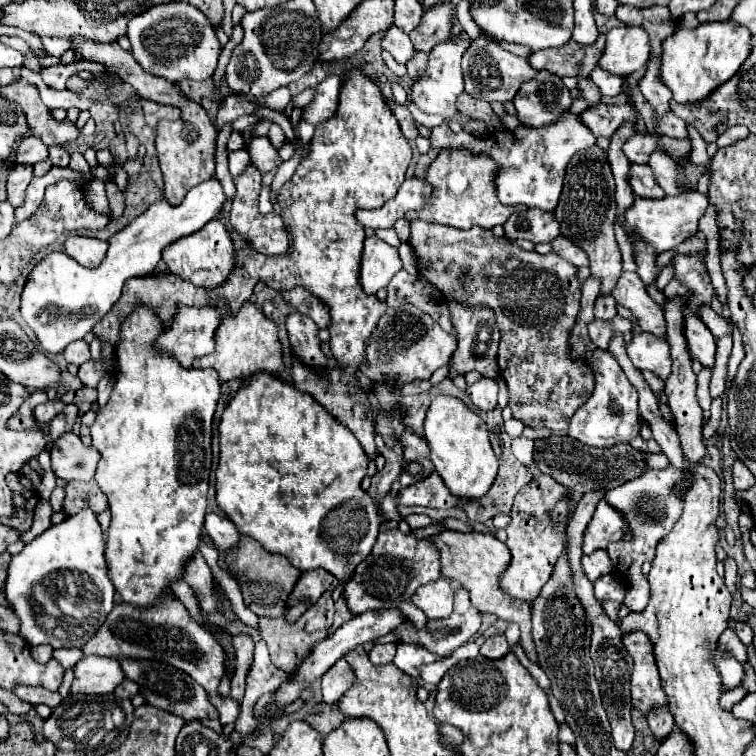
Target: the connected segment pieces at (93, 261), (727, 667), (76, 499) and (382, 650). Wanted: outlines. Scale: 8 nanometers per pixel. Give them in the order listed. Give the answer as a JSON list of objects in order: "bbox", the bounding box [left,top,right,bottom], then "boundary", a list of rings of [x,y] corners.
[{"bbox":[65,235,107,267],"boundary":[[[69,235],[65,241],[65,253],[85,267],[97,267],[107,251],[107,241],[83,235]]]},{"bbox":[715,649,745,689],"boundary":[[[715,649],[715,663],[717,663],[717,669],[723,677],[723,685],[727,689],[733,689],[733,687],[739,687],[745,679],[745,671],[743,667],[737,663],[735,657],[729,657],[729,655],[723,655],[719,649]]]},{"bbox":[63,481,107,515],"boundary":[[[97,481],[69,483],[65,487],[63,509],[69,515],[73,515],[73,513],[79,513],[85,507],[91,507],[95,513],[105,511],[107,509],[107,497],[105,497],[105,493],[97,487]]]},{"bbox":[369,643,395,665],"boundary":[[[385,643],[385,645],[373,645],[373,649],[369,651],[369,661],[373,665],[385,665],[393,661],[395,655],[395,643]]]}]

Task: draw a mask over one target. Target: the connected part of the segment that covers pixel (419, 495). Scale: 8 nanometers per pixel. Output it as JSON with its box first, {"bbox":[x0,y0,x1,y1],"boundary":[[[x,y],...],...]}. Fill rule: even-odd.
{"bbox":[397,473,459,509],"boundary":[[[431,473],[423,481],[417,481],[415,485],[403,487],[397,495],[397,501],[401,505],[421,505],[421,507],[433,507],[433,509],[451,509],[459,505],[459,497],[451,495],[451,491],[445,487],[443,479],[437,473]]]}

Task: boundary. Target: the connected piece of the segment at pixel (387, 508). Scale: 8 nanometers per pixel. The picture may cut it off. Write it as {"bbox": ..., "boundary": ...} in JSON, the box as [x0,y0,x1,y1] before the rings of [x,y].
{"bbox":[381,495,401,521],"boundary":[[[387,495],[387,497],[383,499],[383,503],[381,503],[381,509],[383,509],[383,515],[385,515],[387,519],[395,519],[395,521],[401,521],[401,517],[399,517],[399,513],[397,513],[397,505],[395,505],[395,499],[393,499],[391,495]]]}

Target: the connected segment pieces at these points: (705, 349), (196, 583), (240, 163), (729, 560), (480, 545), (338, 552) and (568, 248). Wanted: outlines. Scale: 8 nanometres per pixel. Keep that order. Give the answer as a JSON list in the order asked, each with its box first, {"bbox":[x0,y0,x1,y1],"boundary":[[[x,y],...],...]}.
[{"bbox":[685,315,715,367],"boundary":[[[685,315],[685,337],[689,343],[689,353],[703,367],[715,367],[715,337],[707,329],[707,325],[691,315]]]},{"bbox":[183,551,219,613],"boundary":[[[195,551],[195,555],[185,563],[183,581],[187,581],[189,587],[197,593],[197,599],[199,599],[199,605],[201,605],[203,611],[213,613],[217,609],[219,601],[211,593],[213,573],[211,573],[209,565],[205,563],[205,559],[203,559],[203,555],[199,551]]]},{"bbox":[229,149,251,177],"boundary":[[[239,149],[239,151],[229,153],[229,173],[231,173],[231,177],[247,171],[249,165],[251,165],[251,157],[249,157],[247,149]]]},{"bbox":[723,557,737,593],"boundary":[[[725,557],[723,565],[725,565],[725,583],[731,587],[731,593],[735,593],[735,581],[737,581],[737,563],[733,561],[733,557]]]},{"bbox":[435,531,537,663],"boundary":[[[443,531],[435,535],[435,543],[441,551],[441,575],[465,587],[471,593],[471,603],[481,613],[493,613],[505,621],[513,621],[521,629],[521,645],[531,663],[537,663],[537,651],[531,639],[531,605],[521,599],[511,599],[503,593],[499,579],[503,571],[509,567],[511,551],[505,543],[495,539],[493,535],[485,533],[457,533],[457,531]]]},{"bbox":[217,373,379,581],"boundary":[[[255,373],[247,379],[247,385],[243,385],[235,397],[229,401],[227,409],[223,411],[221,423],[219,423],[219,437],[221,437],[221,457],[219,457],[219,467],[217,467],[217,503],[223,509],[223,513],[235,523],[235,527],[243,533],[249,535],[253,539],[257,539],[265,549],[269,549],[271,553],[281,553],[289,559],[289,563],[293,567],[297,567],[299,571],[309,571],[309,569],[317,569],[323,567],[329,573],[333,573],[339,581],[347,581],[355,567],[371,553],[373,543],[377,539],[379,533],[379,515],[377,515],[377,507],[373,505],[373,499],[369,499],[369,495],[361,489],[361,481],[367,475],[367,455],[361,447],[361,443],[353,437],[353,433],[341,425],[337,419],[333,419],[315,399],[311,399],[311,395],[305,395],[301,391],[297,391],[293,385],[285,383],[283,379],[271,375],[271,373]]]},{"bbox":[551,235,589,267],"boundary":[[[559,235],[551,245],[553,245],[553,251],[555,251],[559,257],[571,261],[575,267],[589,265],[589,257],[585,255],[585,251],[583,251],[581,247],[573,245],[573,243],[571,243],[569,239],[565,239],[563,235]]]}]

